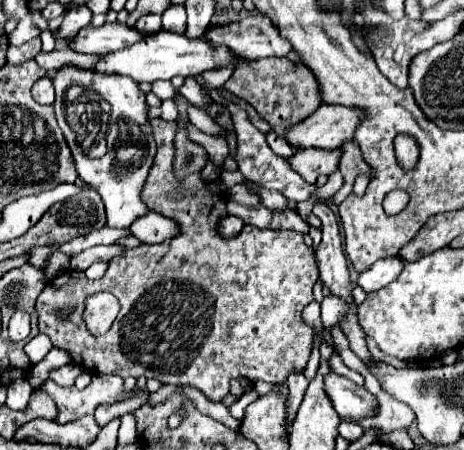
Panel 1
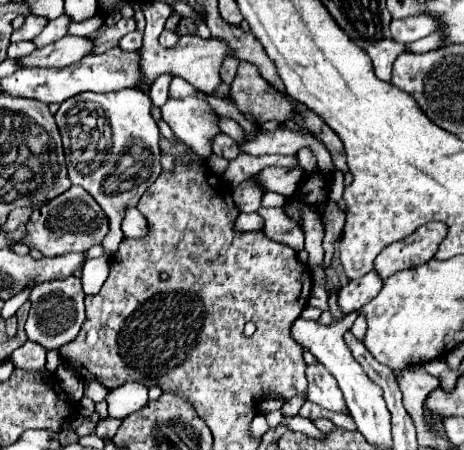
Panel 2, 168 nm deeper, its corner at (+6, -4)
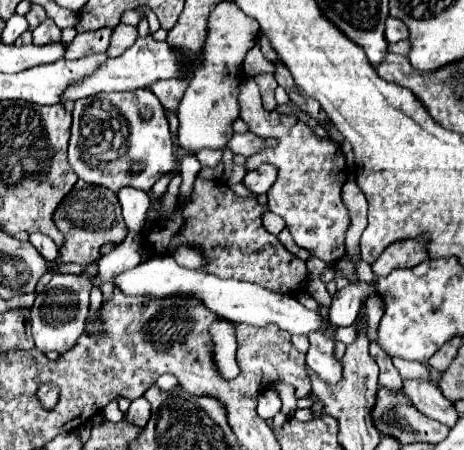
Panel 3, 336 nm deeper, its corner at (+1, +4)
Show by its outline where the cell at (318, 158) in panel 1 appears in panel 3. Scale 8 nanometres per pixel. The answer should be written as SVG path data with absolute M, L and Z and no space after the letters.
M261 164L257 170L247 172L247 176L243 178L243 184L251 190L253 196L259 196L259 194L265 194L273 186L275 178L277 178L277 168L269 164Z

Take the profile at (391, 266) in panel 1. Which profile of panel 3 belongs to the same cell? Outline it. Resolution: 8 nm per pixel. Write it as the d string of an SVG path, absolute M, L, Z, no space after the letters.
M365 282L347 284L345 288L337 290L331 300L331 308L329 308L329 322L337 328L353 326L361 304L375 292L377 290L373 288L373 284L365 284Z

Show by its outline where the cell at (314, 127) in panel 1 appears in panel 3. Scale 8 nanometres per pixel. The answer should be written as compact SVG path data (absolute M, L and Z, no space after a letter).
M253 132L233 134L233 138L227 142L225 148L229 148L233 154L241 154L241 156L249 158L257 150L261 150L261 140L257 140L257 136L253 136Z

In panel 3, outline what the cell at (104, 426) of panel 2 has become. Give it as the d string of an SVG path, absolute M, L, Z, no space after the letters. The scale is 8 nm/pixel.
M139 398L137 402L131 404L129 412L125 414L125 420L133 420L133 424L137 426L147 426L151 416L151 404L145 398Z

